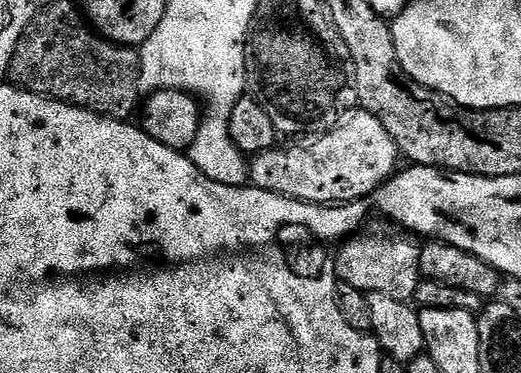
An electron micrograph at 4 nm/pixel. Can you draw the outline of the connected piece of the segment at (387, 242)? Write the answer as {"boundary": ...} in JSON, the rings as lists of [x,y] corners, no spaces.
{"boundary":[[[393,224],[381,225],[385,226],[370,225],[362,229],[338,249],[338,279],[346,286],[364,290],[366,294],[383,292],[387,296],[395,296],[395,300],[409,302],[423,280],[420,270],[421,246],[412,233]]]}

